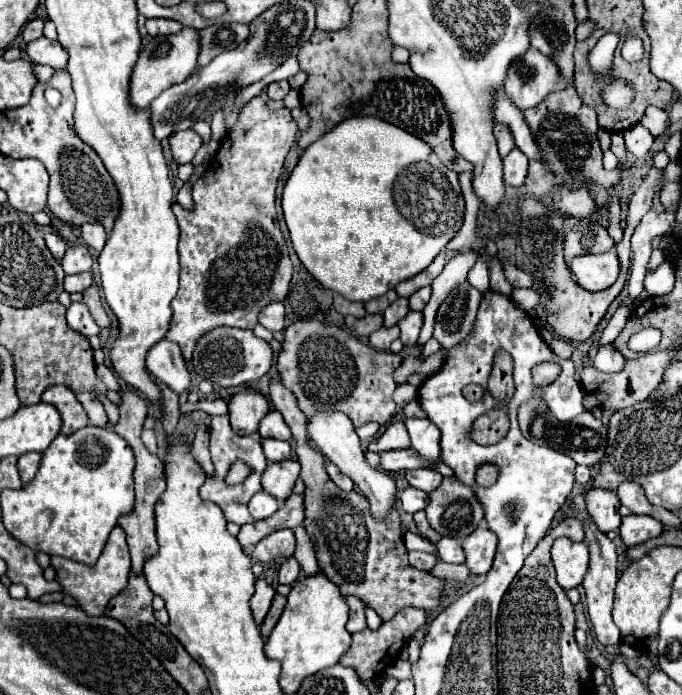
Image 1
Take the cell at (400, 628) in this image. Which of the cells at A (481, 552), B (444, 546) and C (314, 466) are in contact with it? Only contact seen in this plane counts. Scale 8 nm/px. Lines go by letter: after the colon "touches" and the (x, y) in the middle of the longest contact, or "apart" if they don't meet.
A: apart
B: apart
C: touches (403, 608)

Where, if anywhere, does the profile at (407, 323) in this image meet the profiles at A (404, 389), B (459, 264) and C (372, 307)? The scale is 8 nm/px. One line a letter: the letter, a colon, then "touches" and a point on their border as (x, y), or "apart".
A: apart
B: touches (421, 326)
C: apart

